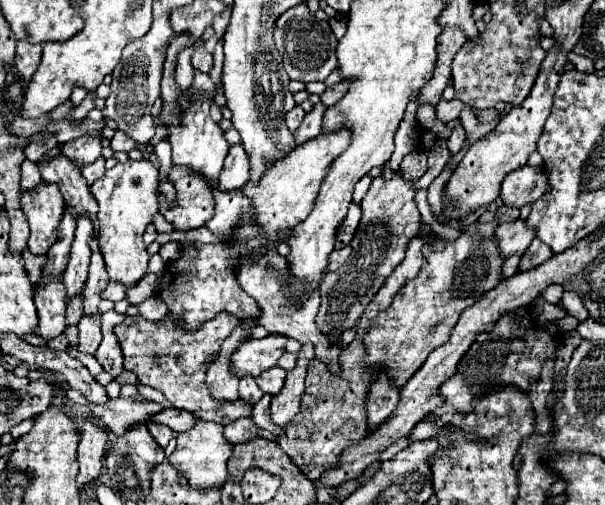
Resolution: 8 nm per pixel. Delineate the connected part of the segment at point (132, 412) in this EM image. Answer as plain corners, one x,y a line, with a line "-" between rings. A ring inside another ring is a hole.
67,389
67,399
71,403
87,405
91,409
92,417
103,425
103,429
107,429
113,435
123,435
133,423
147,421
147,417
151,417
157,411
161,411
159,403
153,403
153,401
137,403
137,401
125,399
125,397
111,399
107,405
95,405
95,403
87,401
75,389

